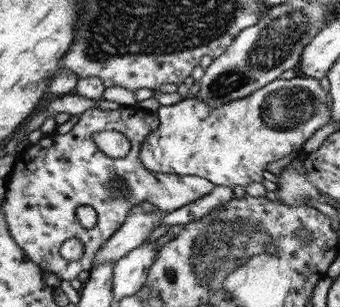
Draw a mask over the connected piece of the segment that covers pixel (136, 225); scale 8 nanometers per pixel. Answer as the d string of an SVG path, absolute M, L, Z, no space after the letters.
M138 206L133 207L123 224L95 251L90 268L103 262L115 262L129 250L137 248L153 228L159 226L159 220L164 214L156 209L152 214L144 214Z

